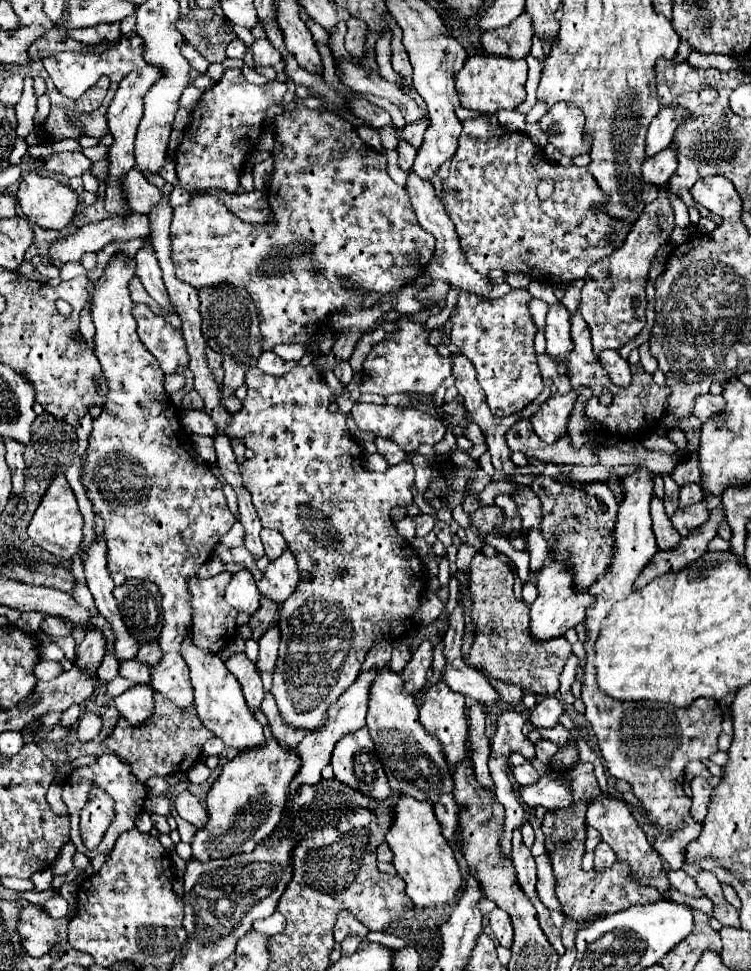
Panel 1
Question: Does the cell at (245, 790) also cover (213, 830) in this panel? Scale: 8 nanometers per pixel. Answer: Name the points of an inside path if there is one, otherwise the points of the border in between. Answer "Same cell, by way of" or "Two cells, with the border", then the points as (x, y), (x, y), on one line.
Same cell, by way of (230, 810)

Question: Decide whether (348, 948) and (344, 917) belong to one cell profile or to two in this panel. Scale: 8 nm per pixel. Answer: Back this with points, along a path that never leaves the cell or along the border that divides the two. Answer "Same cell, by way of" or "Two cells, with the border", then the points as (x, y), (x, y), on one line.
Two cells, with the border (340, 942), (343, 941), (348, 935), (359, 935), (362, 937), (366, 937)

